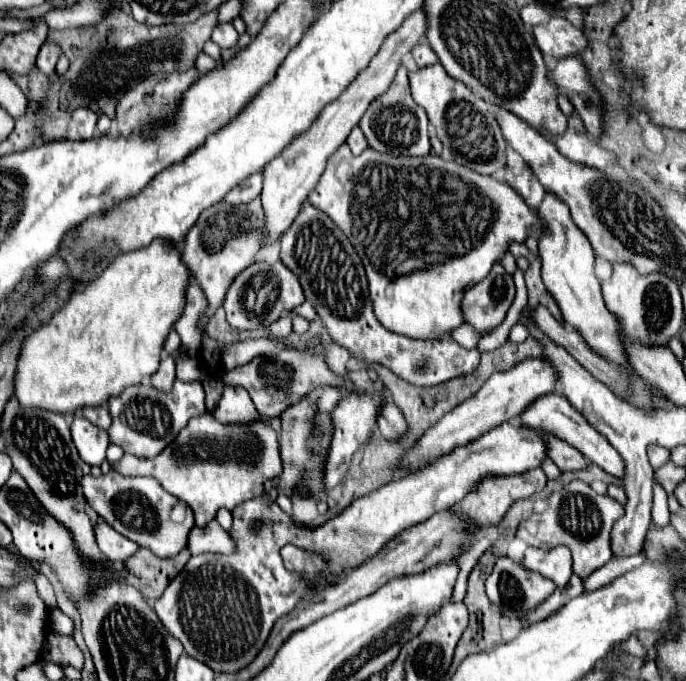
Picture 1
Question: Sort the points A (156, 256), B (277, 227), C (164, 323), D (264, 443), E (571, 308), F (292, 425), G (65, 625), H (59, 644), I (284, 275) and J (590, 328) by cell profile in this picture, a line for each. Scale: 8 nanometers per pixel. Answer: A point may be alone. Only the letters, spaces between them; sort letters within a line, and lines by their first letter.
A C
B
D
E J
F
G
H
I

